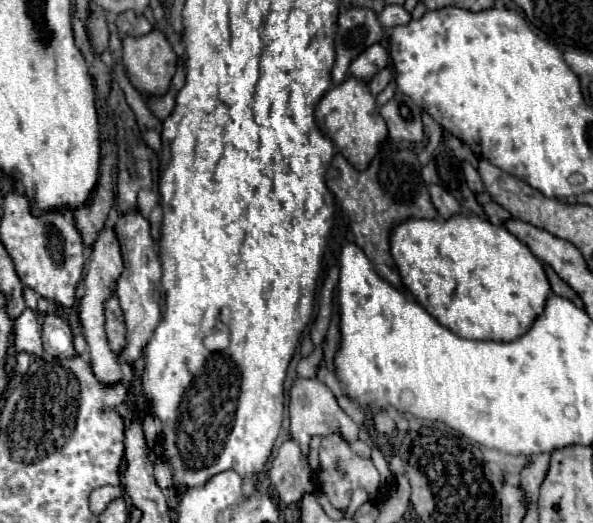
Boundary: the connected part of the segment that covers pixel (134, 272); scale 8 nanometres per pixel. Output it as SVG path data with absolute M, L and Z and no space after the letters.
M138 212L120 216L114 230L120 238L122 256L124 256L124 272L116 280L116 296L124 310L124 322L126 322L126 348L117 355L117 358L121 364L134 366L140 360L142 346L148 344L148 340L152 338L160 322L160 298L158 296L160 296L162 268L160 268L156 244L150 236L150 224Z

